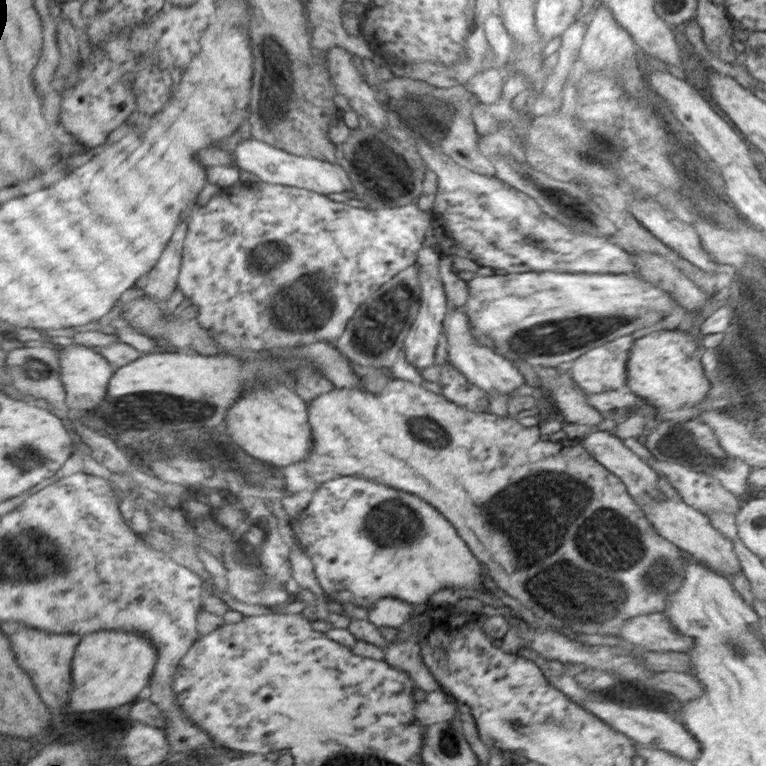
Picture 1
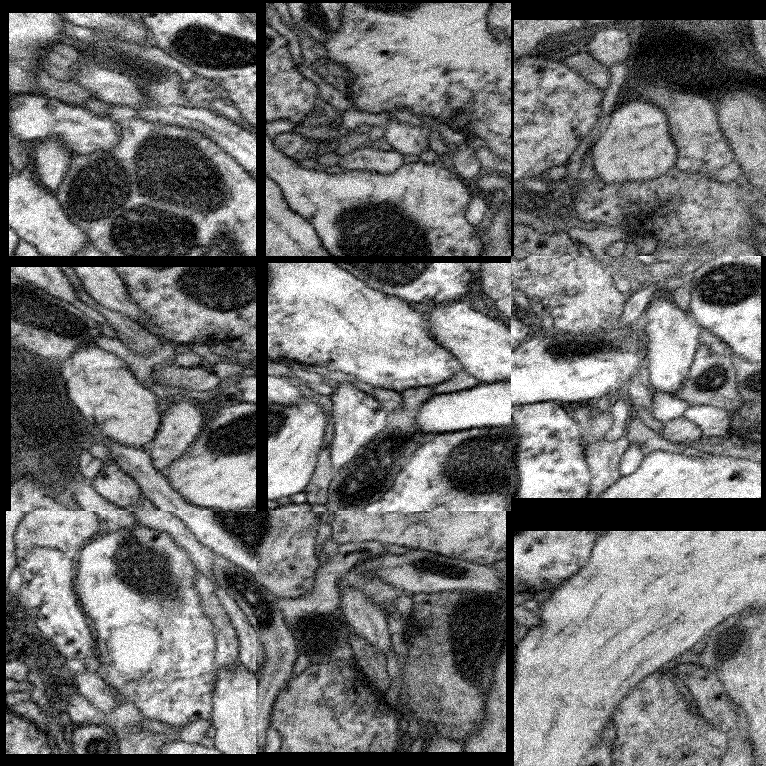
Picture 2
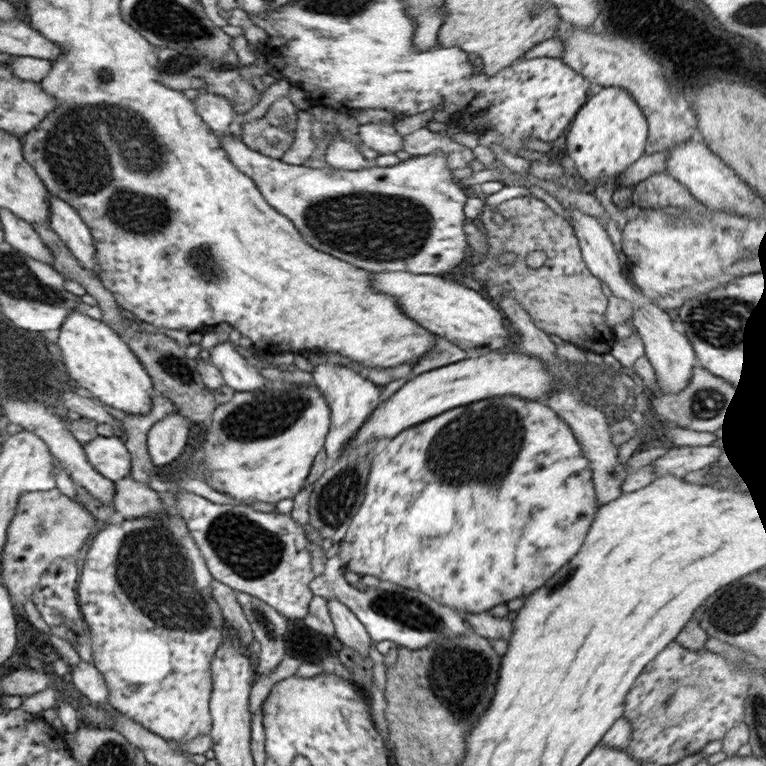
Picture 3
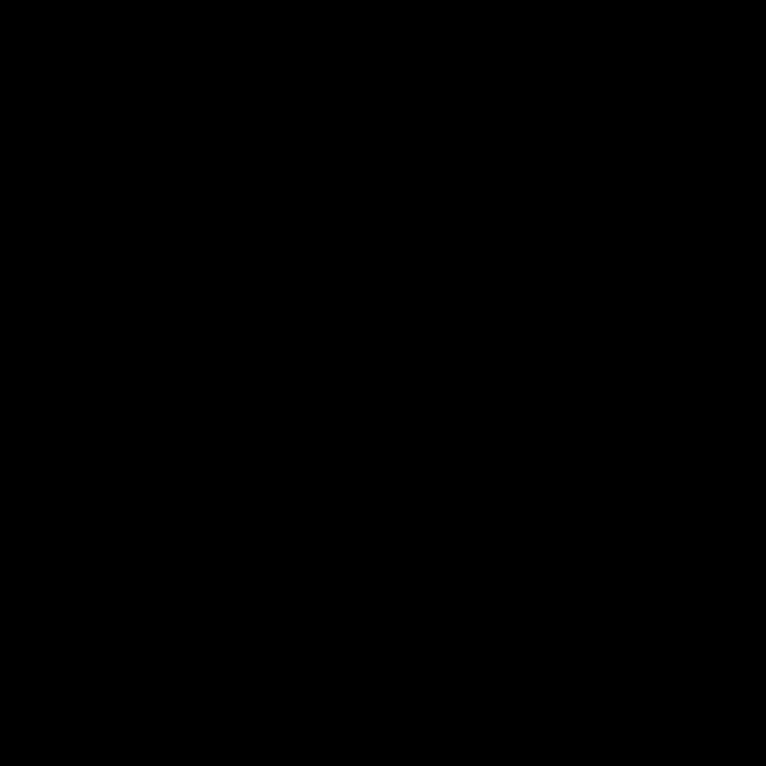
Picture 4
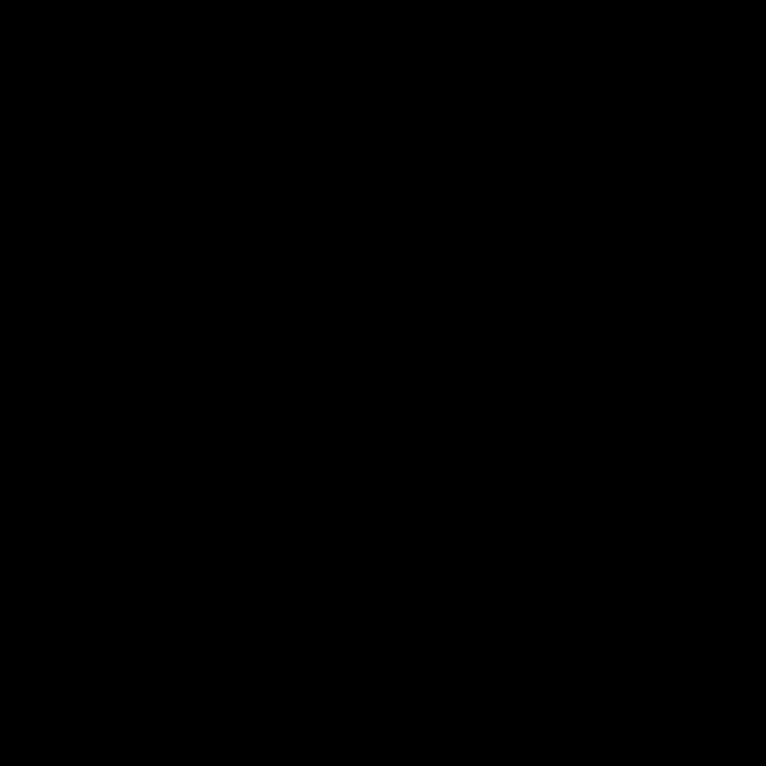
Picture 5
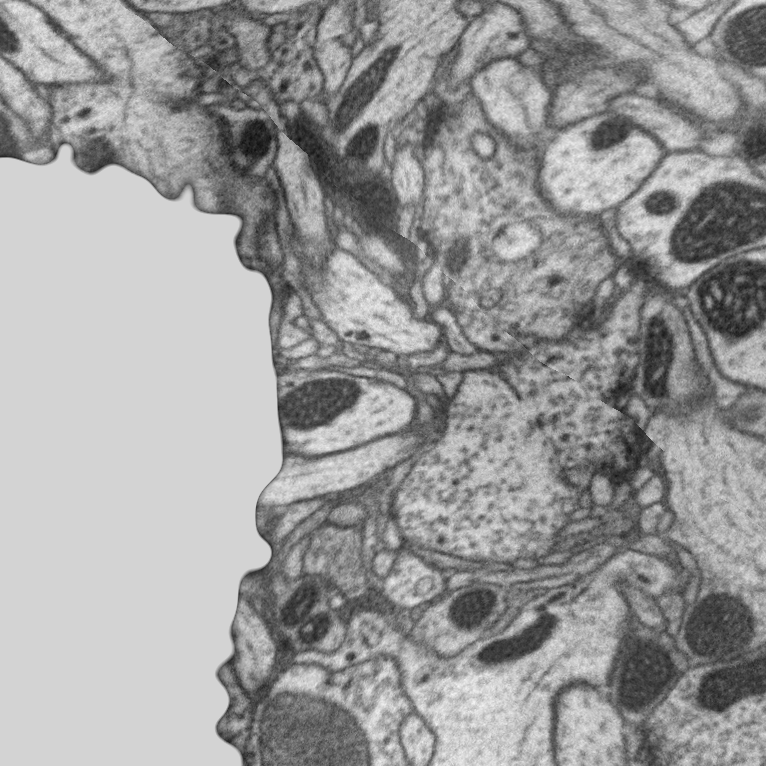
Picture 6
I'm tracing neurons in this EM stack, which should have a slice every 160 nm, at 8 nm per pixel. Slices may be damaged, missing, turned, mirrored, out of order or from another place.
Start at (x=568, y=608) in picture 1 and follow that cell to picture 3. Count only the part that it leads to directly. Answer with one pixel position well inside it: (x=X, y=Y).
(x=179, y=229)

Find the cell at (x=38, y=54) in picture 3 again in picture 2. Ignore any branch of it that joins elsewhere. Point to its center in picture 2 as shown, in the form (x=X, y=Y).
(x=407, y=231)

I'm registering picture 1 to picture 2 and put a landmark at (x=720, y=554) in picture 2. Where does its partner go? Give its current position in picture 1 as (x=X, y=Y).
(x=55, y=246)

